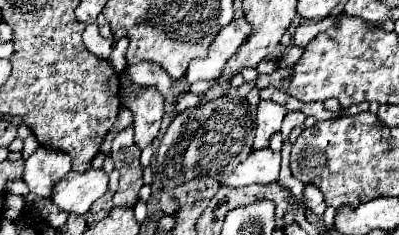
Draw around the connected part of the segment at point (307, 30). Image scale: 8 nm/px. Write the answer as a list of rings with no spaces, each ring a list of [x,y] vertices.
[[[327,16],[325,20],[319,20],[319,22],[305,22],[301,26],[297,26],[295,34],[293,34],[293,44],[299,44],[299,46],[307,46],[319,32],[325,32],[329,30],[341,16]]]

